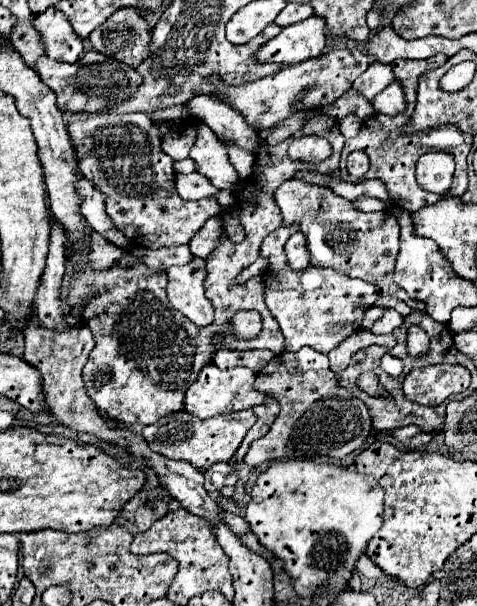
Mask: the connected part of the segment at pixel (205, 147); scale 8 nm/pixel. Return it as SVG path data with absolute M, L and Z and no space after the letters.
M200 124L196 128L196 142L190 150L190 158L196 160L196 170L204 174L218 190L232 190L236 186L238 172L234 172L224 144L218 142L218 136L210 128L206 128L206 124Z

